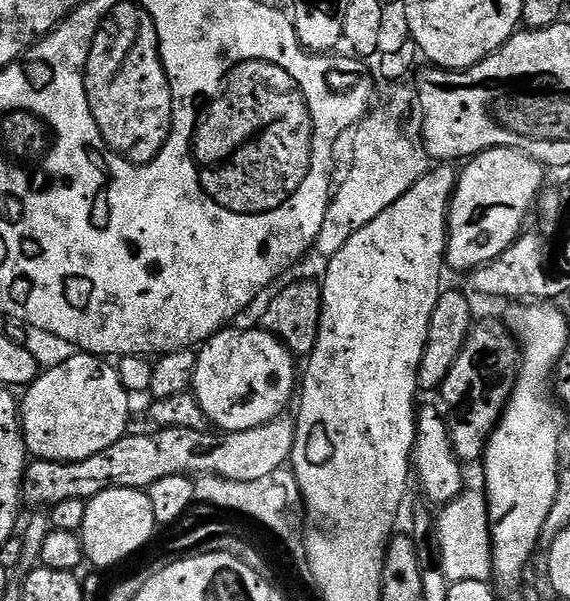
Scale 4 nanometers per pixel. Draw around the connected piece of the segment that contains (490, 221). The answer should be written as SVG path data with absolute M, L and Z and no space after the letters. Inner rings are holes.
M487 148L463 166L451 196L451 213L447 215L446 263L467 274L498 258L519 239L527 215L531 208L533 212L544 191L545 168L516 148Z

